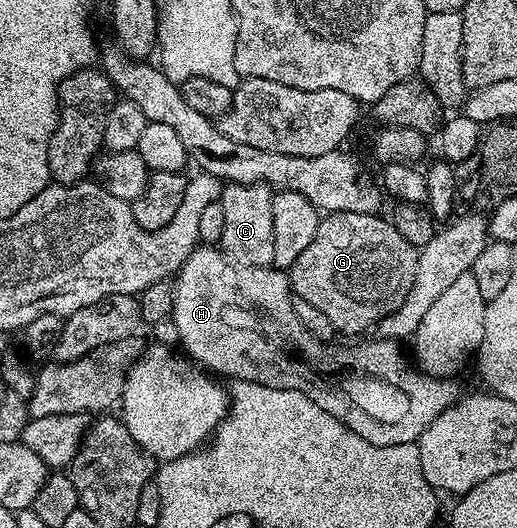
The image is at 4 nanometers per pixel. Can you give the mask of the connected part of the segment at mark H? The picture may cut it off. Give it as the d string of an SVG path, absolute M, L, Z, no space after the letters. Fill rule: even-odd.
M198 245L175 275L171 315L180 349L198 367L214 375L222 374L217 376L225 380L298 390L303 396L315 400L323 412L331 412L331 416L351 428L351 432L380 446L416 442L427 424L457 401L459 391L456 381L434 378L431 374L422 374L412 365L409 367L397 347L400 345L392 338L378 337L377 342L361 342L358 346L337 346L313 338L311 332L303 328L299 316L295 316L294 295L284 269L238 266L228 261L216 245L205 245Z

